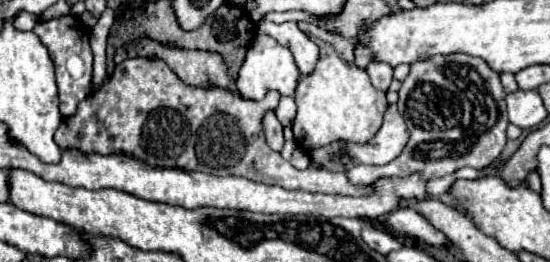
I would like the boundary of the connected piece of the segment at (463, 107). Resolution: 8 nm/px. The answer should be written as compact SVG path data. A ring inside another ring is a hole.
M465 54L433 56L433 60L411 64L411 72L407 80L403 82L403 88L399 90L399 114L403 116L407 128L411 130L409 144L405 146L401 156L393 160L393 164L387 164L381 168L377 166L351 168L347 172L347 180L351 184L367 186L381 176L409 176L413 172L423 172L423 176L431 180L431 178L441 178L445 174L451 174L463 166L483 170L501 154L507 142L505 128L509 120L507 120L507 108L505 108L505 90L499 82L499 74L493 72L485 64L485 60L477 60L475 56L465 56ZM415 144L429 144L431 150L415 150Z

